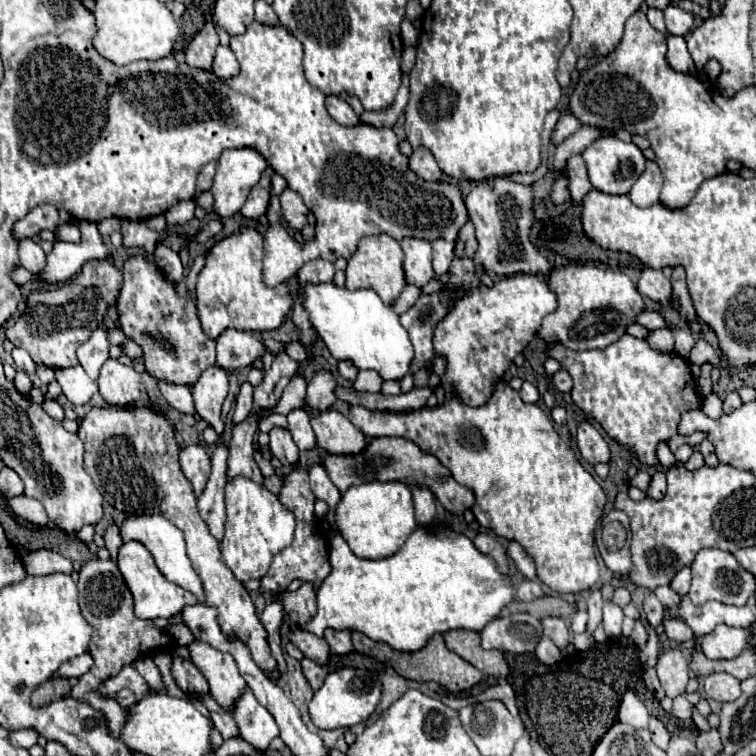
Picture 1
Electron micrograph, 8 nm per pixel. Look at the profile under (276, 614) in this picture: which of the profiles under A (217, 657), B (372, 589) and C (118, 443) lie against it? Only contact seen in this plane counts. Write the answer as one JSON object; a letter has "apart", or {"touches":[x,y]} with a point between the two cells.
{"A":"apart","B":"apart","C":{"touches":[268,645]}}

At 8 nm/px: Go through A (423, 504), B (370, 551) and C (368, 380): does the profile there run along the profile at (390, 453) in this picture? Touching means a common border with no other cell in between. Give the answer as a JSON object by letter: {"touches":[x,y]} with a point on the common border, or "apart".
{"A":{"touches":[427,488]},"B":{"touches":[377,480]},"C":"apart"}

